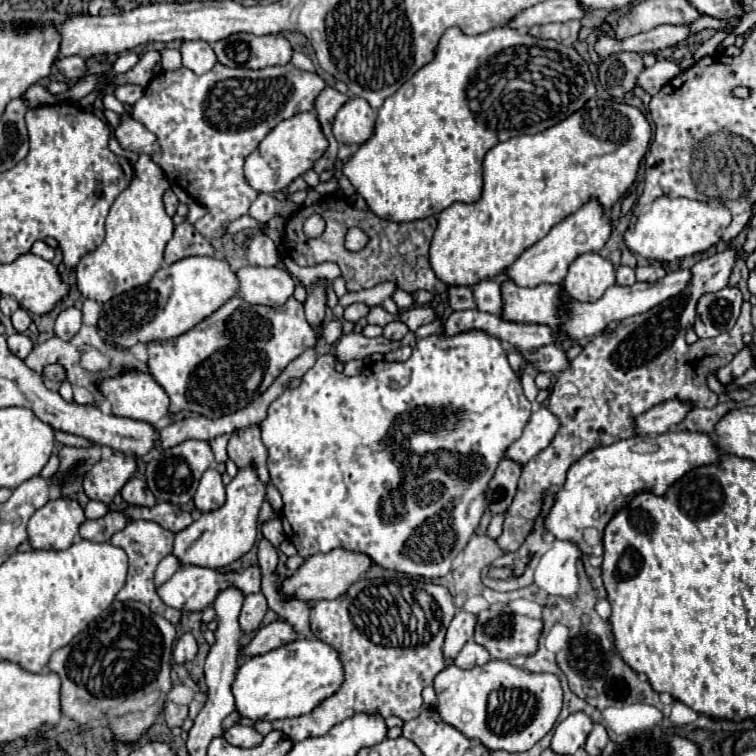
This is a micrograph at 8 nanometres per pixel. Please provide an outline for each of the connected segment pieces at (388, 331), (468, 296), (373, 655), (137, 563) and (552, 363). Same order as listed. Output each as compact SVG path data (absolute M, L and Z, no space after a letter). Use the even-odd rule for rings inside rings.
M392 321L384 327L384 337L386 339L392 339L392 341L400 341L404 339L404 335L408 335L408 327L400 321Z
M450 287L448 291L448 301L454 311L466 311L466 309L476 309L474 293L472 287Z
M400 575L400 577L392 577L392 579L384 579L384 577L360 579L356 585L350 587L350 591L346 595L342 595L334 601L318 601L310 611L312 633L320 641L332 645L340 653L340 659L342 659L344 671L346 671L346 679L344 679L340 691L336 695L332 695L330 699L326 699L312 713L300 715L294 719L276 721L276 727L280 731L284 731L286 739L290 739L292 743L298 743L298 741L308 739L310 735L312 737L326 735L332 729L332 725L336 725L352 715L358 715L358 713L368 713L368 715L378 713L382 719L386 719L390 715L396 715L402 721L416 719L416 715L420 715L420 711L422 711L422 689L426 685L432 685L432 679L436 679L436 675L440 671L444 671L444 667L446 667L442 645L444 645L444 635L446 635L448 623L452 621L454 615L456 615L456 607L452 603L452 595L446 587L430 583L430 591L428 591L426 583L418 581L416 577L408 577L408 575ZM424 593L430 593L428 603L424 603Z
M130 521L122 531L118 531L110 539L112 545L116 545L116 547L120 547L120 549L126 551L128 561L130 561L126 583L118 591L116 599L118 601L140 601L140 603L148 605L156 615L166 617L170 623L176 625L180 621L180 611L164 605L162 599L156 593L156 587L154 587L154 571L156 571L158 563L172 551L172 541L174 541L174 533L168 531L168 529L164 529L164 527L160 527L154 521Z
M546 345L540 347L536 351L530 353L522 353L526 367L522 373L522 385L524 385L524 395L534 401L538 395L538 387L534 383L538 373L555 373L568 369L568 355L564 353L564 349L556 347L556 345Z

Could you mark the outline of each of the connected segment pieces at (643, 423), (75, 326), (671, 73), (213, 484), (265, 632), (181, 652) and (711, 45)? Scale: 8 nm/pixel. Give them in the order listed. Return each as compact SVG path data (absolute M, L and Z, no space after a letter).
M680 399L660 403L660 405L652 407L650 411L646 411L644 415L636 417L636 431L638 431L638 435L666 433L672 427L676 427L678 423L682 423L684 415L688 415L688 411L692 411L692 409L694 409L692 403L684 403Z
M68 307L64 309L54 325L54 333L60 339L72 339L82 327L82 311L76 307Z
M662 59L658 61L654 67L650 69L644 69L638 77L638 85L650 93L650 95L656 95L668 81L672 81L676 75L680 75L682 69L676 61L668 61L668 59Z
M208 469L198 485L198 491L194 495L194 505L198 511L208 513L224 505L224 485L222 475L216 469Z
M274 621L266 627L262 627L256 637L252 639L252 643L244 649L246 655L262 655L262 653L268 653L268 651L274 651L286 643L292 643L298 639L298 633L296 629L286 623L286 621Z
M184 633L174 645L174 661L178 665L184 665L186 661L192 661L196 657L196 653L198 653L198 643L192 637L192 633Z
M720 29L720 31L716 31L716 35L712 37L712 39L708 39L706 43L702 43L698 49L696 49L696 53L694 53L694 59L698 61L698 59L702 59L702 57L706 57L706 55L712 55L714 53L714 49L716 49L716 45L724 39L728 35L728 31L726 29Z

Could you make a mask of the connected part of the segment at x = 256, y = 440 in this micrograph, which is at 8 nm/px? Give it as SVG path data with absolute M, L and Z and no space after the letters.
M252 425L240 431L234 431L228 443L228 459L236 463L236 467L254 467L260 481L264 485L270 483L268 473L268 449L260 439L260 425Z

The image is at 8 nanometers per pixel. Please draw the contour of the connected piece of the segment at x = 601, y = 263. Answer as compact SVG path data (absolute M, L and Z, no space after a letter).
M584 253L570 263L564 289L572 299L580 303L592 303L600 299L614 283L616 275L612 261L598 253Z

